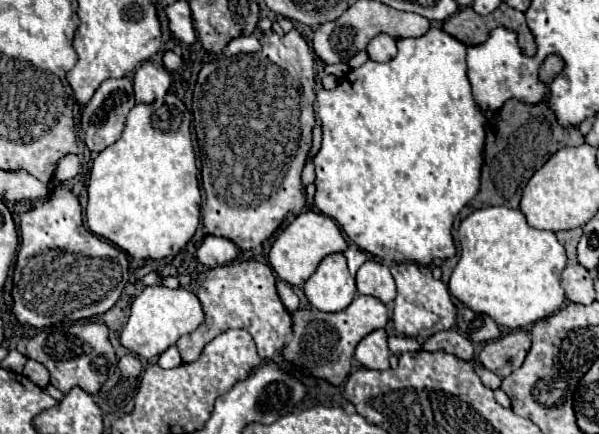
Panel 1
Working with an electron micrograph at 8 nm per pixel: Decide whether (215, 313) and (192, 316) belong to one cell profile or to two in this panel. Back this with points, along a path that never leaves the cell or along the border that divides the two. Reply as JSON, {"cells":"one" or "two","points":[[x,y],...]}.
{"cells":"two","points":[[175,345],[182,336],[196,330],[204,321],[204,309],[195,291]]}

